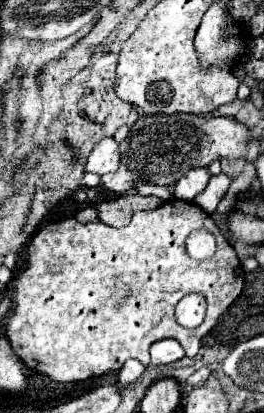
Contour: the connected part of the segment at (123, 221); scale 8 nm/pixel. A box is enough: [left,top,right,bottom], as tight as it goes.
[96,192,162,226]

